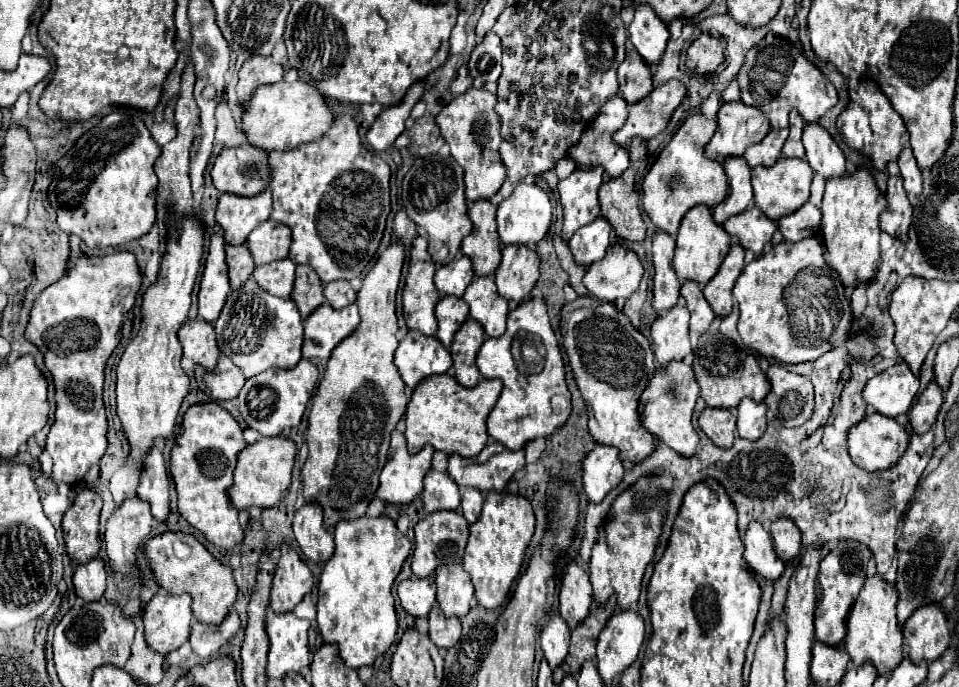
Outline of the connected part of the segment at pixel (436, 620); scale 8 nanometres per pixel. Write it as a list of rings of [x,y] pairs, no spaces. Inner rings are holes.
[[[434,605],[428,613],[428,637],[432,639],[432,643],[436,647],[444,647],[450,649],[458,643],[460,635],[462,635],[462,625],[460,619],[456,617],[444,617],[442,609],[438,605]]]

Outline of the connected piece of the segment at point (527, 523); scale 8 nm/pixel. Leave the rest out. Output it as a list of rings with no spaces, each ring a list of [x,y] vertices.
[[[466,489],[462,493],[460,509],[468,523],[474,523],[478,519],[474,525],[470,525],[470,539],[464,553],[464,569],[472,577],[478,603],[486,609],[496,609],[504,603],[514,579],[518,577],[524,561],[524,551],[534,535],[536,519],[532,505],[522,495],[512,495],[508,491],[488,493],[484,501],[482,493],[476,493],[476,489]]]

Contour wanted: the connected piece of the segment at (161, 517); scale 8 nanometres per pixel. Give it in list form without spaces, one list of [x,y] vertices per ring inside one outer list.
[[[158,445],[148,451],[144,457],[144,467],[140,475],[140,485],[136,491],[144,501],[150,503],[152,515],[156,521],[164,523],[170,507],[168,507],[168,471],[164,465],[164,457]]]

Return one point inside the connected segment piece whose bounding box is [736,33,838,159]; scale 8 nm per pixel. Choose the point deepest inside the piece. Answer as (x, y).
(774, 67)

